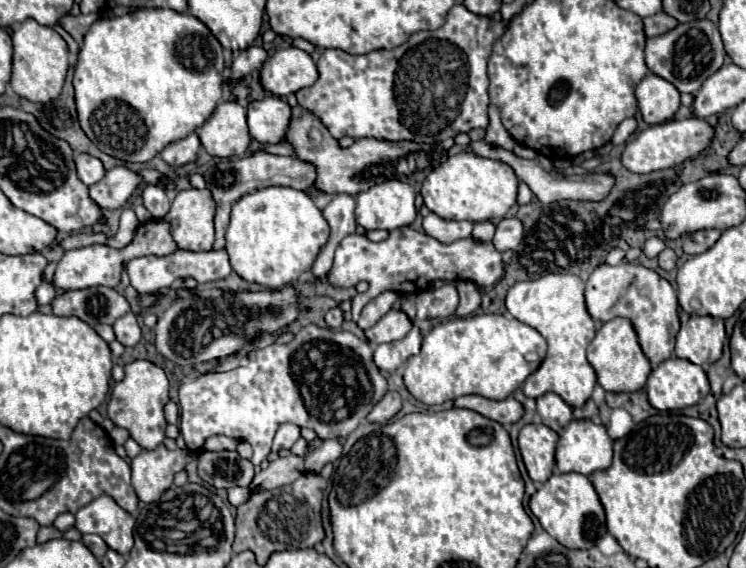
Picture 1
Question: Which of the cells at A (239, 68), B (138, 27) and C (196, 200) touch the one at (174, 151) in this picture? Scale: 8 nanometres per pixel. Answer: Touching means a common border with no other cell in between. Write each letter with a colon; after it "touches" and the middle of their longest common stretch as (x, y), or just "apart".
A: apart
B: touches (177, 140)
C: apart

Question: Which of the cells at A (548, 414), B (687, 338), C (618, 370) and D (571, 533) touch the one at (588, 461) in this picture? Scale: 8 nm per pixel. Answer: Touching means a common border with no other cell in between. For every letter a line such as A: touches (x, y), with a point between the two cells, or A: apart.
A: touches (565, 426)
B: apart
C: apart
D: touches (572, 472)

